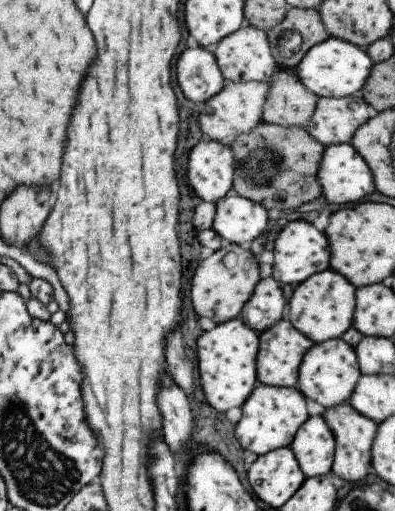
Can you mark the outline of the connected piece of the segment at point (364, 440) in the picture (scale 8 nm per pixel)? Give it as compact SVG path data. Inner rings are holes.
M346 401L331 409L324 409L320 416L331 430L335 442L331 475L338 483L358 482L367 475L366 470L371 466L370 449L377 424L363 414L357 413Z

